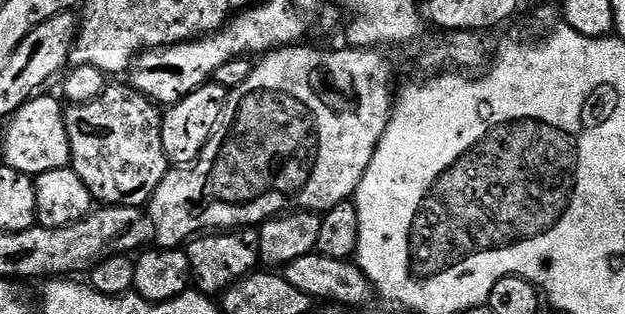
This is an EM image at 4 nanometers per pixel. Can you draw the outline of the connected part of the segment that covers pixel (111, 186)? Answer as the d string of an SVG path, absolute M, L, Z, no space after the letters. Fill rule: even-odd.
M124 82L114 83L95 101L65 107L71 166L98 204L144 208L171 169L167 153L163 153L163 111Z

